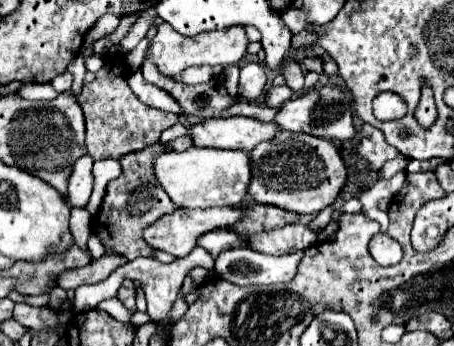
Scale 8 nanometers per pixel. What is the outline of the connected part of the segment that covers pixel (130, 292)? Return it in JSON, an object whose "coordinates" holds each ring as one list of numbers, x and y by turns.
{"coordinates":[[124,280,116,296,122,300,122,304,126,308,130,308,130,310,136,308,136,284,134,284,134,280]]}

